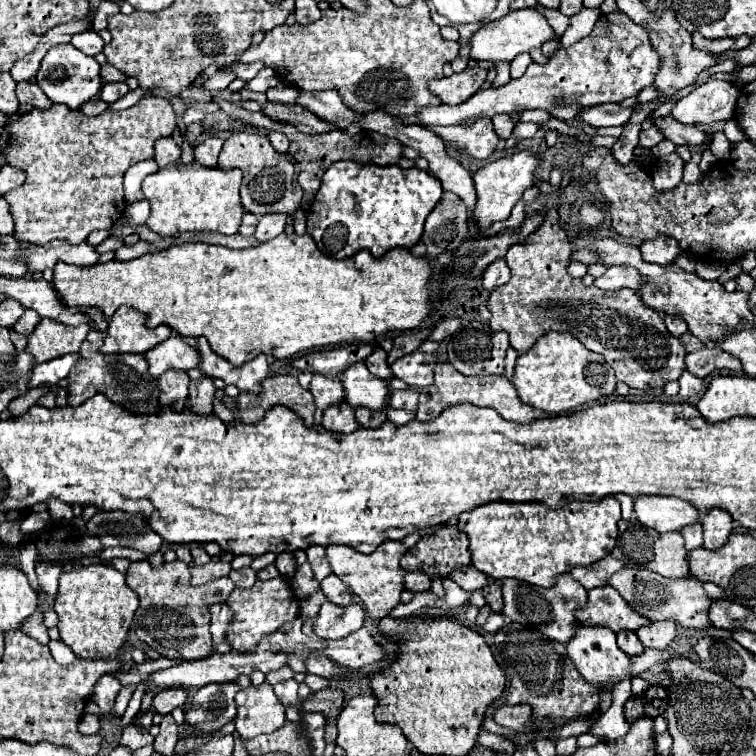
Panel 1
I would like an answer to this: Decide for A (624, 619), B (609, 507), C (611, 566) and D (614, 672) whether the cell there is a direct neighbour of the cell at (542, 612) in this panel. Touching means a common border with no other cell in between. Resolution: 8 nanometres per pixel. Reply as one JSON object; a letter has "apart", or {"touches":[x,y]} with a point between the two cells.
{"A":{"touches":[580,606]},"B":{"touches":[535,585]},"C":{"touches":[577,580]},"D":{"touches":[572,633]}}

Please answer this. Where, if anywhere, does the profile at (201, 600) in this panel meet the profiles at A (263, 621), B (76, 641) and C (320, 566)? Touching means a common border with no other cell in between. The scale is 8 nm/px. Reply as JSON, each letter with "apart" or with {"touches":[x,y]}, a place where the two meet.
{"A":{"touches":[230,594]},"B":{"touches":[136,597]},"C":"apart"}

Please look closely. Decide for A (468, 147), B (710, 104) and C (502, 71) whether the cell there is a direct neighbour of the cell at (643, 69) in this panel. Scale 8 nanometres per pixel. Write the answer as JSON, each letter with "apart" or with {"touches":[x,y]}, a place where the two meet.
{"A":{"touches":[460,125]},"B":"apart","C":{"touches":[500,85]}}

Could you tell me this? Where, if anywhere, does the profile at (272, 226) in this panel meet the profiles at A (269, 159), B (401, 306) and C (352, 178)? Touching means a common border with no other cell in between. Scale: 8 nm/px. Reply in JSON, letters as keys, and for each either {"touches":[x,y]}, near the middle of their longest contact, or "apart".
{"A":{"touches":[278,212]},"B":{"touches":[272,238]},"C":"apart"}

